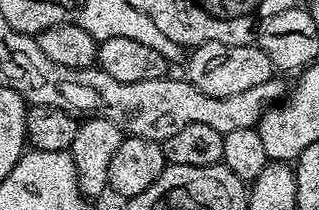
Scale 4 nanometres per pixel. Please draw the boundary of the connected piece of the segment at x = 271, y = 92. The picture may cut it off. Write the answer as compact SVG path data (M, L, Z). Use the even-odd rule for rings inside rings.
M275 78L260 86L252 86L252 90L244 90L244 94L212 98L196 90L196 86L192 86L189 79L170 79L144 82L109 81L109 119L113 120L126 136L139 136L159 142L172 138L172 134L176 134L176 130L183 126L192 126L192 122L204 122L204 126L212 126L212 130L220 130L225 134L232 130L255 127L267 108L279 103L288 92L288 84L285 84L282 78Z

